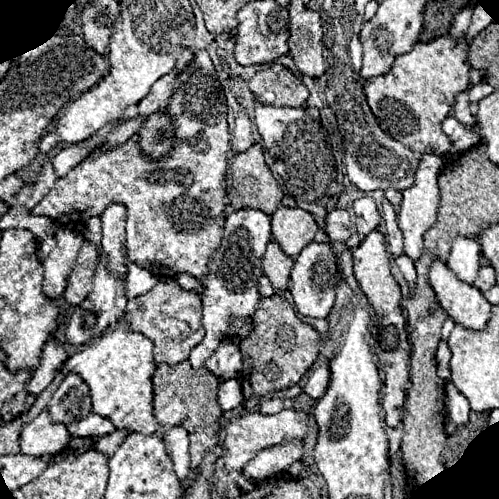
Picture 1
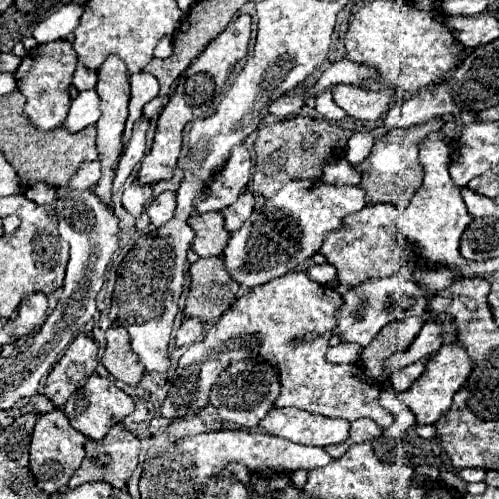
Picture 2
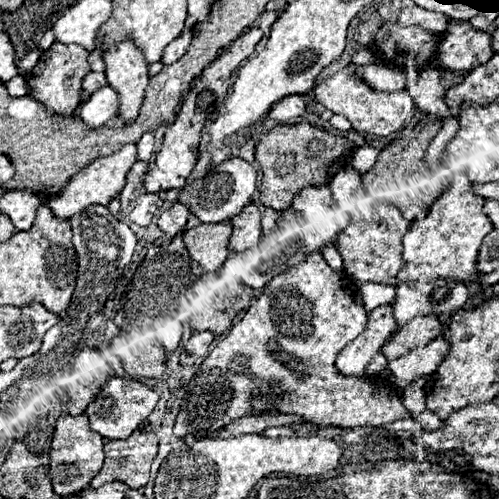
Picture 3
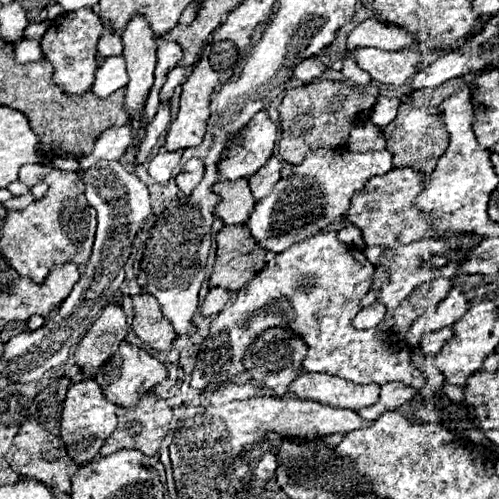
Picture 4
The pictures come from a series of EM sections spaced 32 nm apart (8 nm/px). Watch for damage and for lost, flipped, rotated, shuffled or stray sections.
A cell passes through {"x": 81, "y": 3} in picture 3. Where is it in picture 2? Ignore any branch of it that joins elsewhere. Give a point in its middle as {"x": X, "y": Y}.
{"x": 58, "y": 26}

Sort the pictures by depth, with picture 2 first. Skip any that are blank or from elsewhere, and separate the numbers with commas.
2, 4, 1, 3

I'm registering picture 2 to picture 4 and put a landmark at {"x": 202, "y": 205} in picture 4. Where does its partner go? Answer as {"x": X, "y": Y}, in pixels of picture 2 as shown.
{"x": 174, "y": 239}

